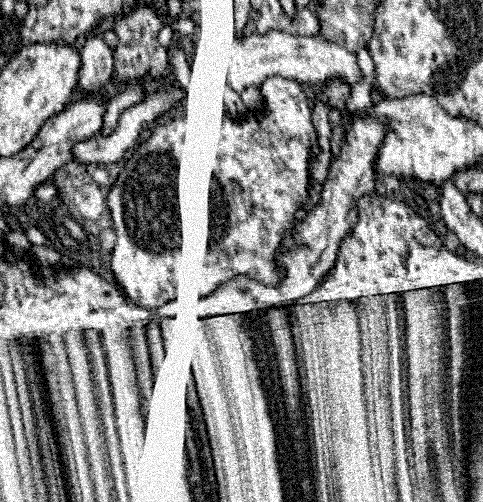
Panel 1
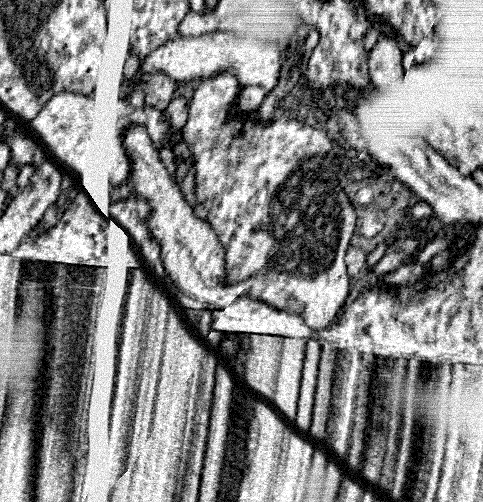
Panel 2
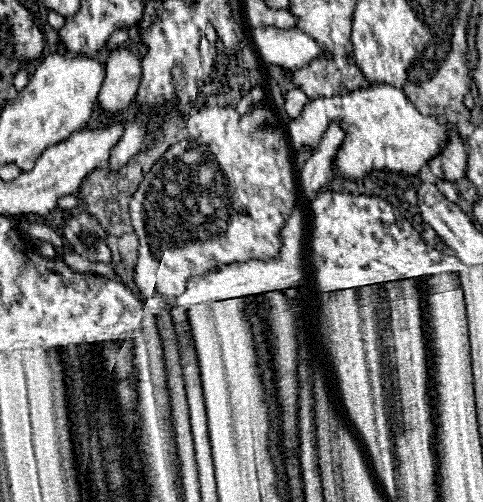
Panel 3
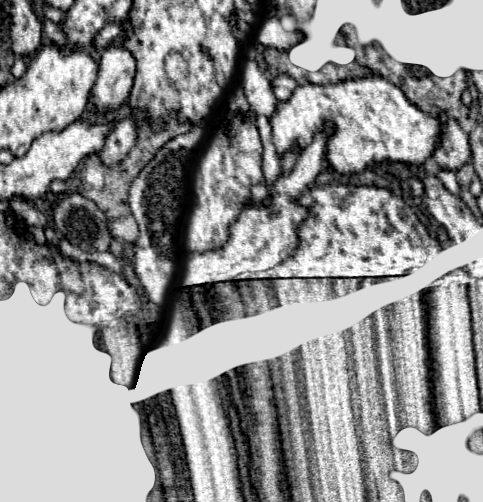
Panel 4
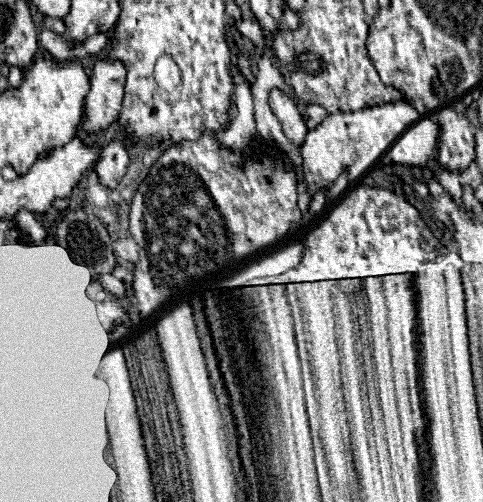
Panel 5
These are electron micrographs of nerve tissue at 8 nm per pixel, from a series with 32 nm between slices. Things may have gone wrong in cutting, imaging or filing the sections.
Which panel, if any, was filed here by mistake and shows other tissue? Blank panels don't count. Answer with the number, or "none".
none

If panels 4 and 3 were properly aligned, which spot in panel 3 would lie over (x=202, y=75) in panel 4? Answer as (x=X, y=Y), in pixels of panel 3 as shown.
(x=207, y=60)

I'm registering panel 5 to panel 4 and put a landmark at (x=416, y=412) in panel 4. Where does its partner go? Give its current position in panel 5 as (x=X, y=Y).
(x=409, y=391)

